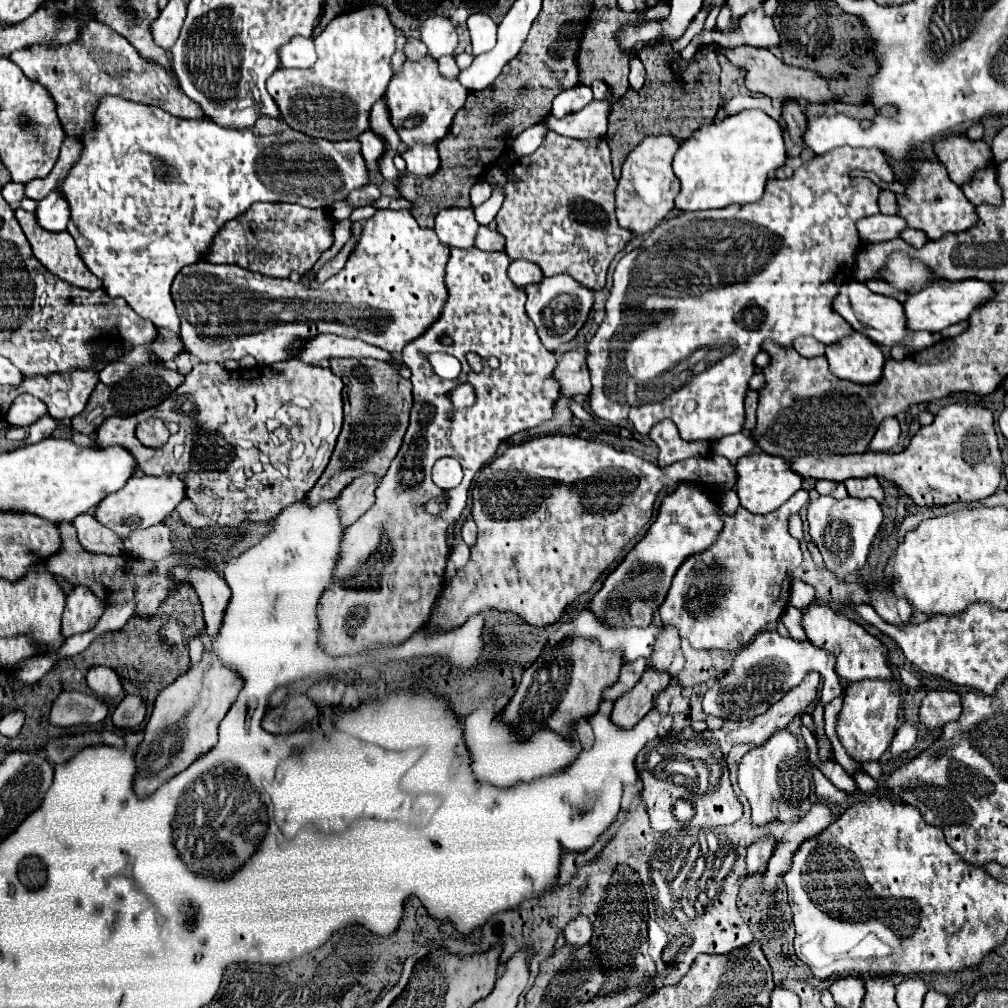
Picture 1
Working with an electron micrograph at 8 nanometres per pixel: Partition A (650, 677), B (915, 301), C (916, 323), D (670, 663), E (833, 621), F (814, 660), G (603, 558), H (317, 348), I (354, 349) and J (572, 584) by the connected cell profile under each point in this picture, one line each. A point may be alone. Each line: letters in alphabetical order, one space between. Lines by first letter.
A
B C
D
E
F
G J
H I

